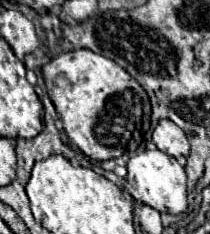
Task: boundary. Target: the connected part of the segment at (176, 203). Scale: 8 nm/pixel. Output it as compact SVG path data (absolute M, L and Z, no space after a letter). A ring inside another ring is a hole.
M148 148L136 156L132 156L126 164L128 168L128 176L126 176L126 190L130 192L130 196L140 202L140 204L148 204L158 212L164 214L182 214L188 208L186 202L186 172L184 168L178 164L176 158L164 154L158 148Z

